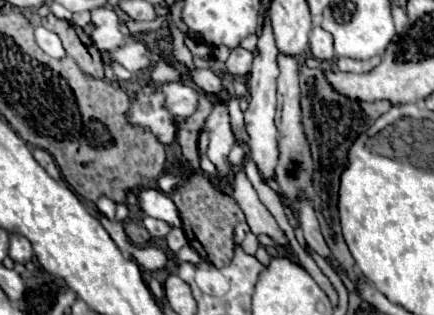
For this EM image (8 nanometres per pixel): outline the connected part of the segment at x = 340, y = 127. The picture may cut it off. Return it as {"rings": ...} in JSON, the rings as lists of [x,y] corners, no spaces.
{"rings":[[[305,64],[299,70],[299,82],[301,82],[303,128],[307,132],[307,142],[311,144],[311,154],[315,156],[315,188],[313,188],[315,214],[321,224],[321,232],[331,246],[333,256],[343,264],[347,276],[351,280],[355,280],[359,276],[359,270],[349,254],[345,240],[341,240],[341,228],[339,228],[339,216],[337,216],[339,176],[341,176],[343,168],[347,168],[347,148],[355,142],[357,134],[365,132],[381,114],[385,114],[391,108],[391,104],[387,100],[379,100],[375,104],[347,100],[345,96],[331,92],[331,86],[327,84],[327,80],[323,80],[321,70],[307,68]]]}

